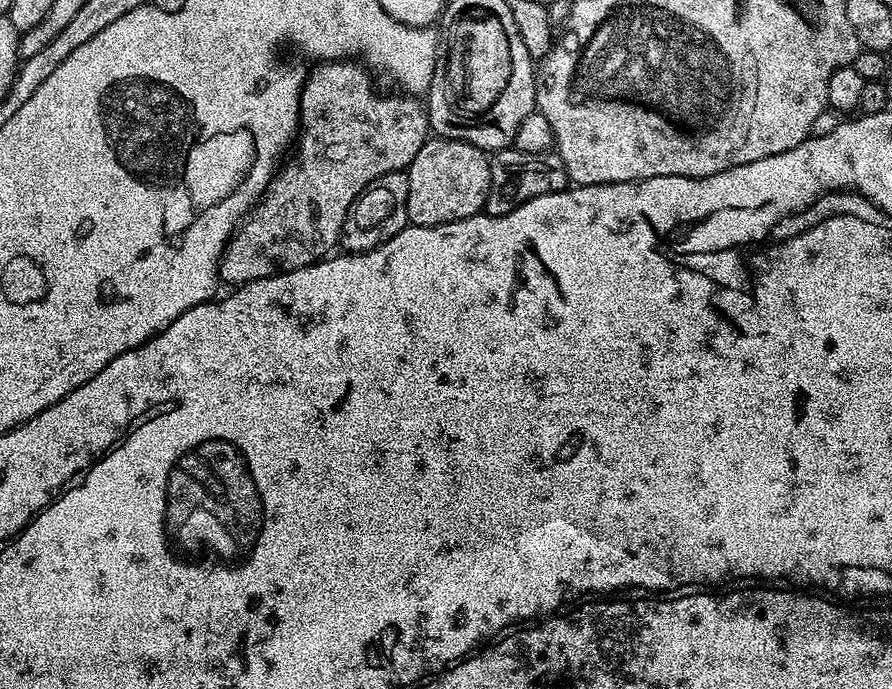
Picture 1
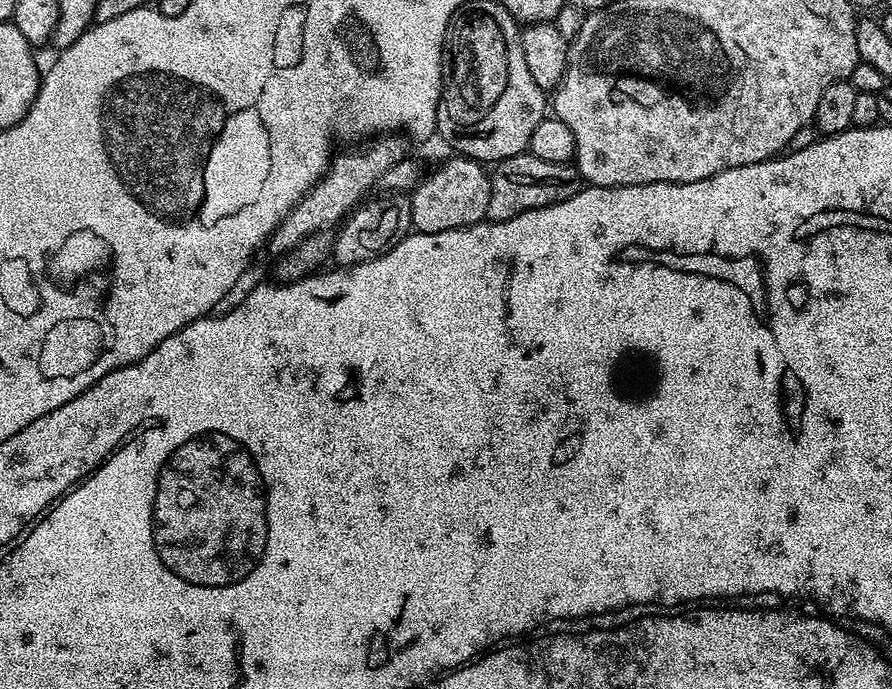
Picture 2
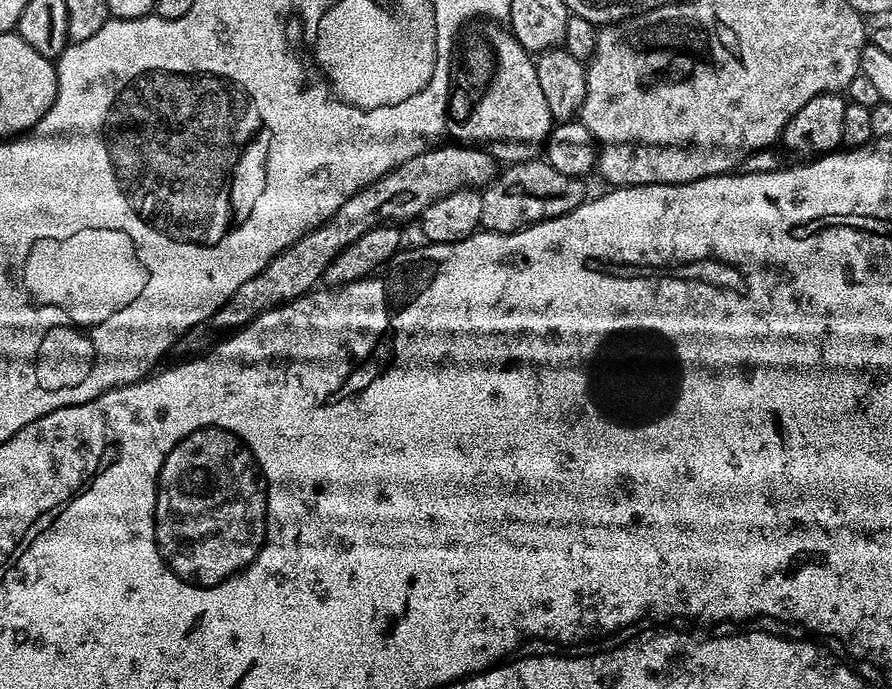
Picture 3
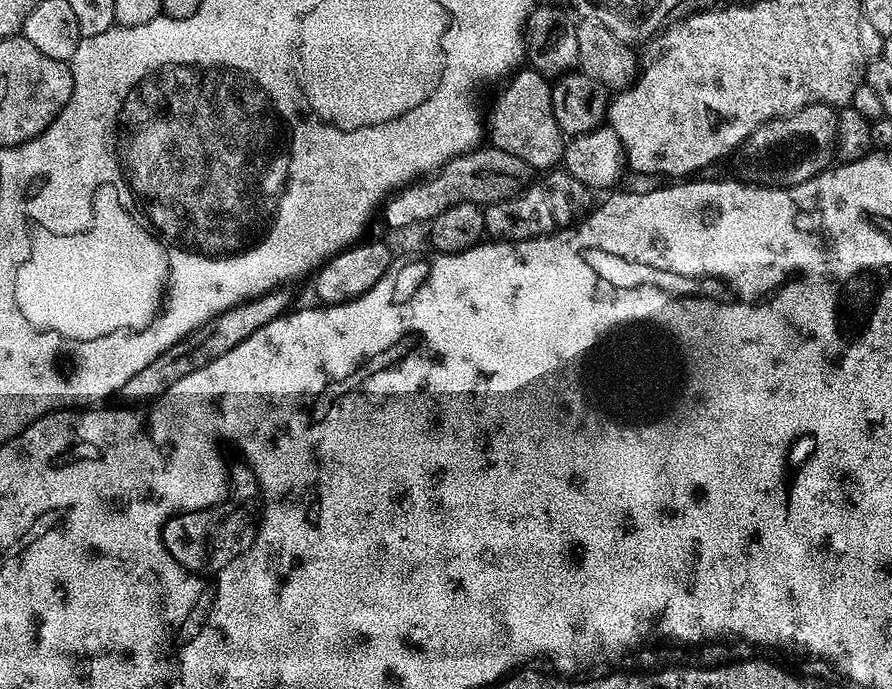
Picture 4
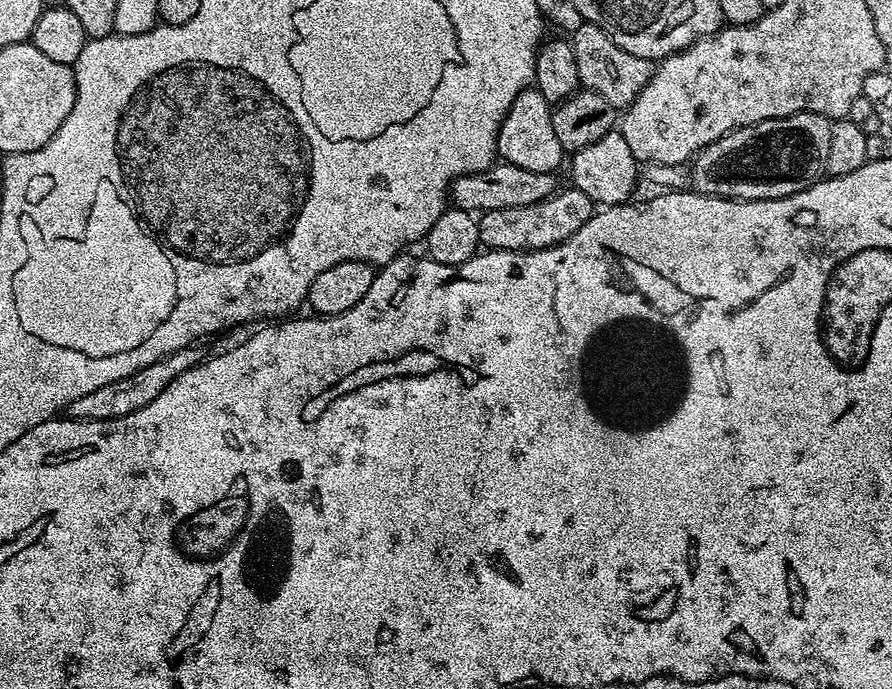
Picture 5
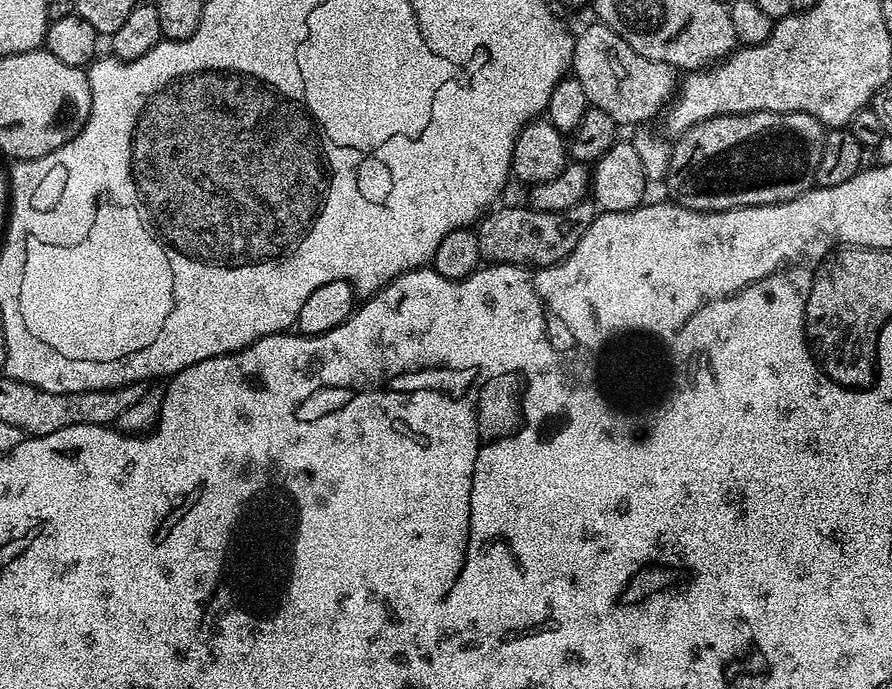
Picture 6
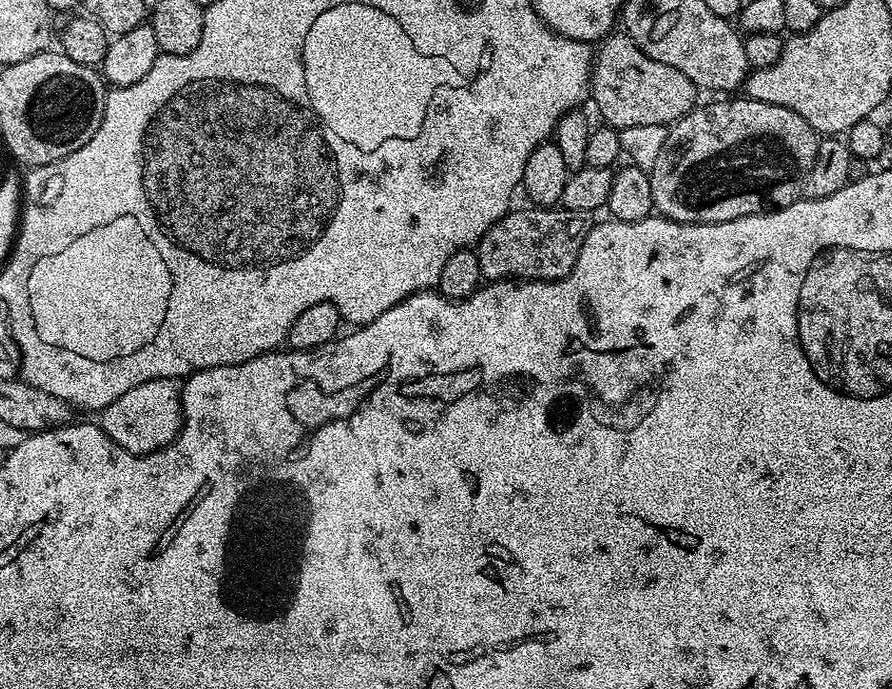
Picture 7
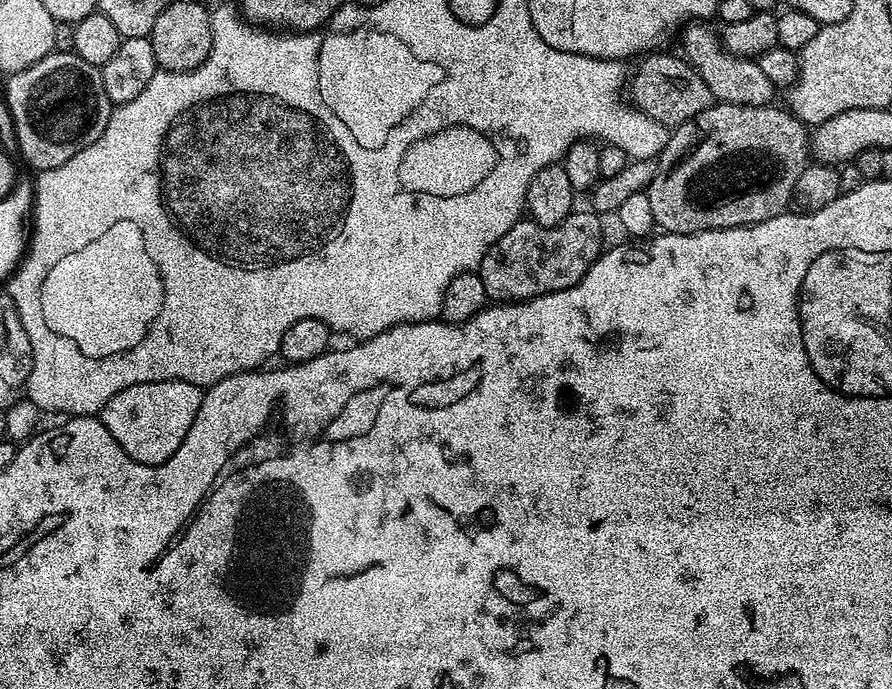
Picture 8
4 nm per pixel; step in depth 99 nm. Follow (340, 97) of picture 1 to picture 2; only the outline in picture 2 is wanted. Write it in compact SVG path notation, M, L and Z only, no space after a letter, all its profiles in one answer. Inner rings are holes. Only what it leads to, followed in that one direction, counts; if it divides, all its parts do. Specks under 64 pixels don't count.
M381 134L359 146L352 146L349 152L333 155L328 171L317 180L312 189L299 200L284 217L266 241L267 251L279 258L292 248L297 248L307 236L322 232L339 225L345 216L368 194L372 186L379 185L382 174L390 170L399 160L405 159L405 137L400 134Z

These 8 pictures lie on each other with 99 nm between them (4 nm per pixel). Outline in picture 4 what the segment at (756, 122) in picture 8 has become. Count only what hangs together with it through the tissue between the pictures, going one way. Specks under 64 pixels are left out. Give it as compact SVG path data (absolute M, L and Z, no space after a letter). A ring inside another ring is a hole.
M811 104L789 116L768 120L742 145L745 170L761 185L774 188L792 188L814 178L833 163L837 115L831 104Z

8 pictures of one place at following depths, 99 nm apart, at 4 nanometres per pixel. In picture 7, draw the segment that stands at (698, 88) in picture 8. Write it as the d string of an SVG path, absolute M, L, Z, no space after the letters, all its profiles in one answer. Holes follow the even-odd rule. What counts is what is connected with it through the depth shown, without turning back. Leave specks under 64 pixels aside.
M609 34L599 41L592 61L590 85L591 103L596 103L609 127L617 130L634 126L669 127L697 107L696 84L682 70L674 70L666 62L654 62L627 35L616 35Z

